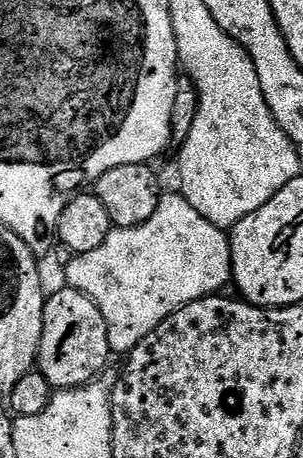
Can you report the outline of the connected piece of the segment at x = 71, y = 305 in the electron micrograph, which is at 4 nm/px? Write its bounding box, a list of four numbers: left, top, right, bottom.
[35,285,109,390]

